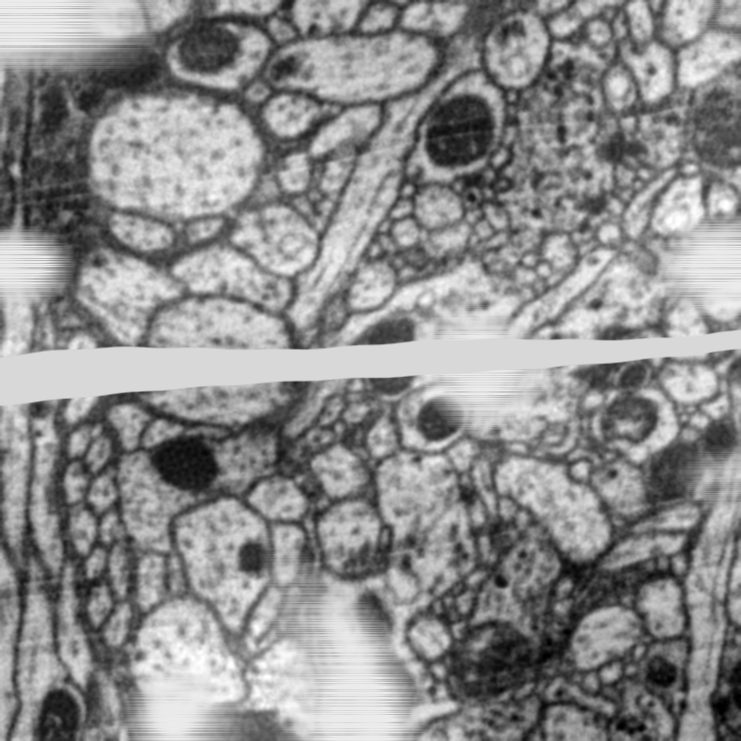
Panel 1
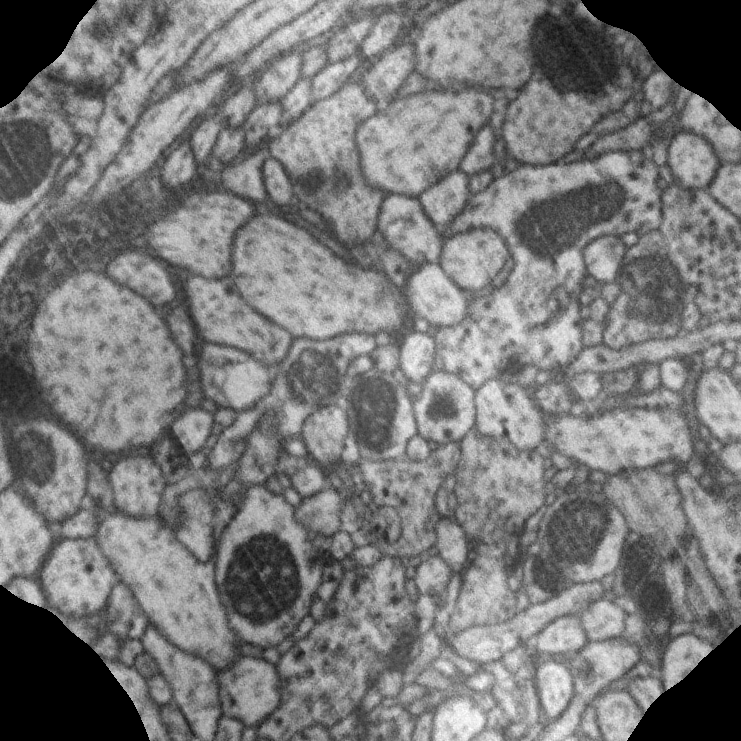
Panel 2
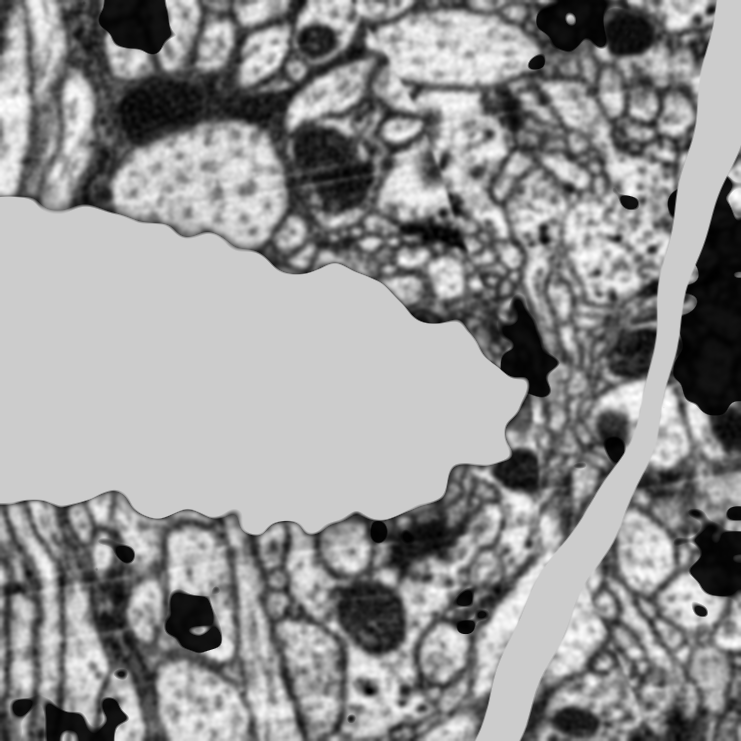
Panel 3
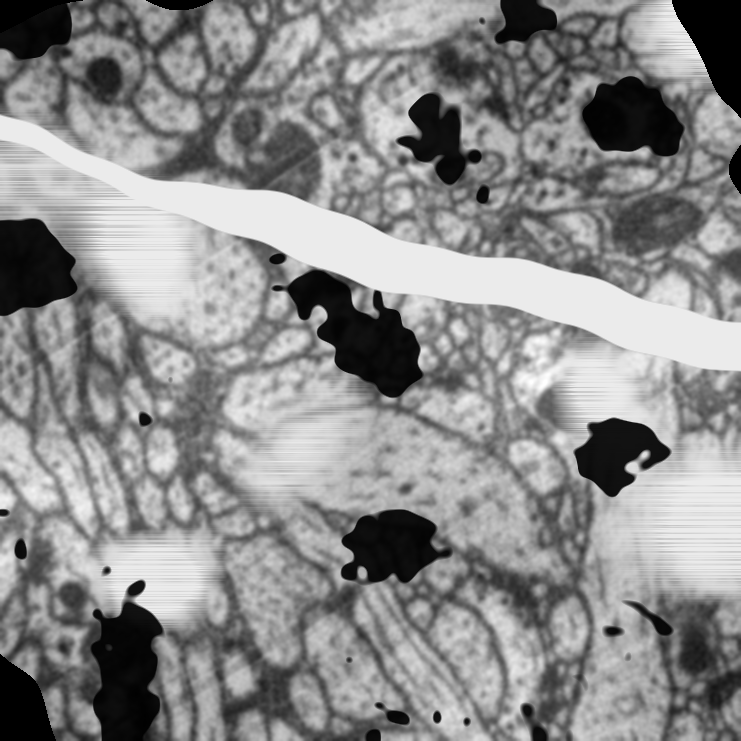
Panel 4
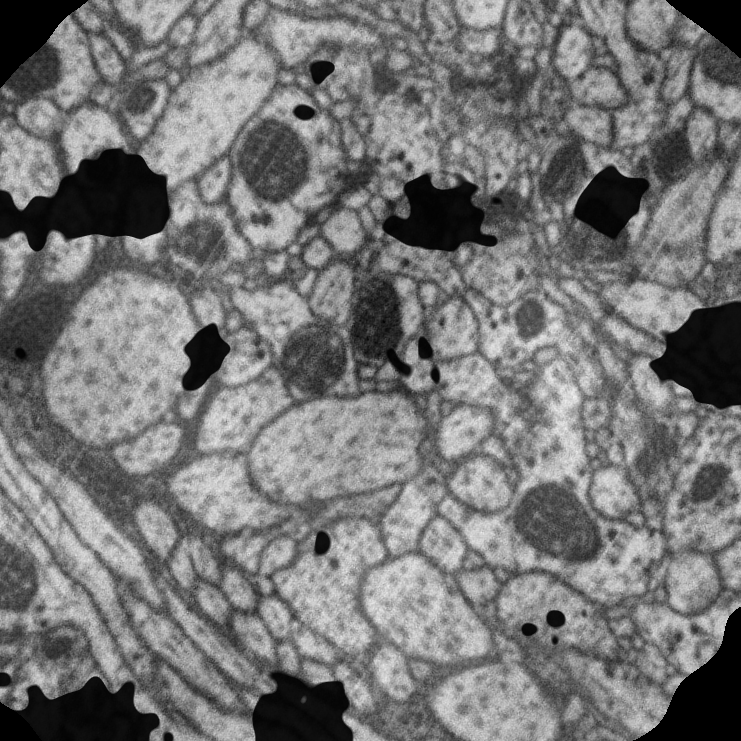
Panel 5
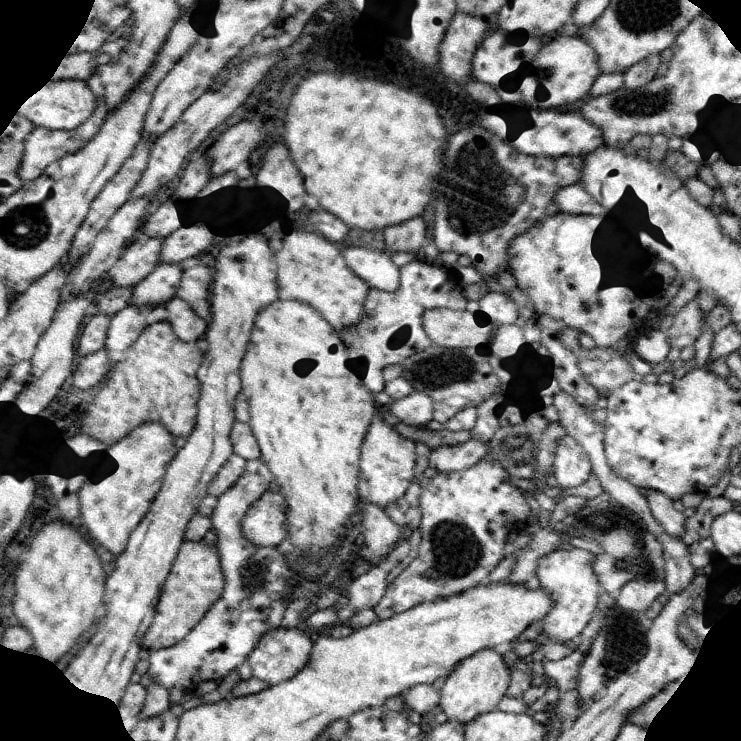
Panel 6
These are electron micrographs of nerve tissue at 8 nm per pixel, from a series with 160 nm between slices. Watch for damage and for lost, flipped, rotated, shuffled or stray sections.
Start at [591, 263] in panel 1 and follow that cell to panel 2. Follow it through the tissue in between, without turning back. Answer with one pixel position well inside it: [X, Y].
[451, 543]

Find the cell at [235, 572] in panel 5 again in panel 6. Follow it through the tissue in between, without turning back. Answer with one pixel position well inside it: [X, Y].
[188, 242]

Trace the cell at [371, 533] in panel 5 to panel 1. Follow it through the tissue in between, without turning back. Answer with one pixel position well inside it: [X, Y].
[159, 483]

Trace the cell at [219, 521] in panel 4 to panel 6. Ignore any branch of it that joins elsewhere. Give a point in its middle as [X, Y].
[187, 326]

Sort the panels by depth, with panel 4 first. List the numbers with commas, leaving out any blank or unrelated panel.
4, 6, 3, 5, 2, 1

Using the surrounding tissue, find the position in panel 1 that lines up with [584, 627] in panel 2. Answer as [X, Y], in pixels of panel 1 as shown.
[706, 374]

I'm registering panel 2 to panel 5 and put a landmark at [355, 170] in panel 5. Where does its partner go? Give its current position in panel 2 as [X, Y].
[345, 570]

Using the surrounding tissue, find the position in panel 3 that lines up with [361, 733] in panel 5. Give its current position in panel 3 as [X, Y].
[77, 619]

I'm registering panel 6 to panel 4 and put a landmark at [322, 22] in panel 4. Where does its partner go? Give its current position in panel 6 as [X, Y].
[626, 154]

